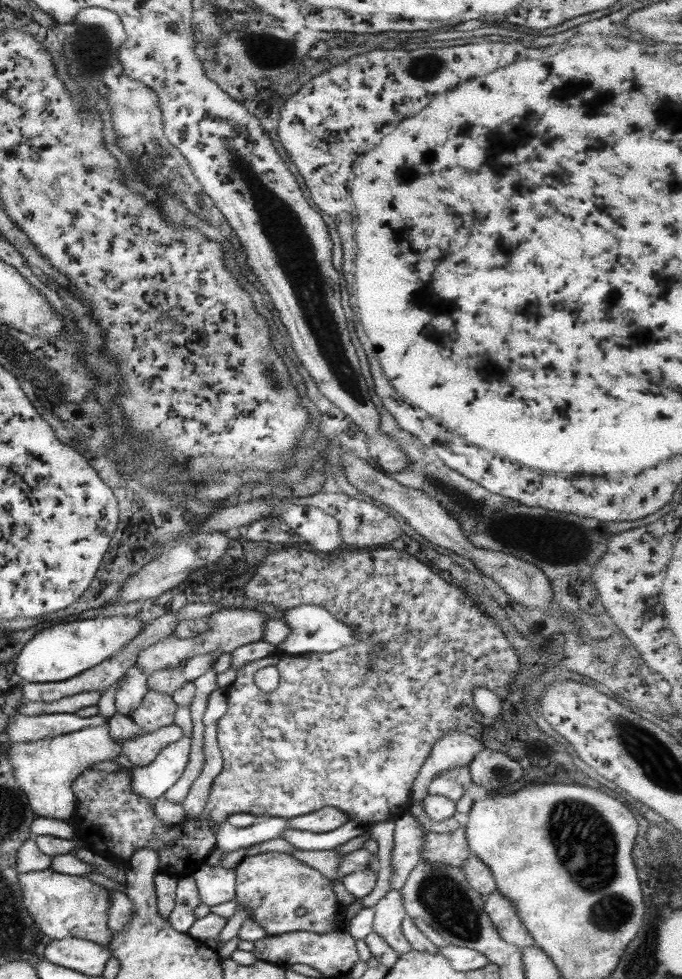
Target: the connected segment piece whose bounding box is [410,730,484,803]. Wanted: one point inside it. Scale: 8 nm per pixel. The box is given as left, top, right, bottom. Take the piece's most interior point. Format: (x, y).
(454, 749)

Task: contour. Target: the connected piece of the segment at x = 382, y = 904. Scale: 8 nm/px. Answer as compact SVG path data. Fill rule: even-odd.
M390 890L373 906L371 930L386 942L395 954L402 955L411 950L401 932L401 921L406 917L399 891Z

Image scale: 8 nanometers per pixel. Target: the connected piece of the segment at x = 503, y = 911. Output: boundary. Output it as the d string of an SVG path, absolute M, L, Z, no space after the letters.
M496 890L484 899L484 913L497 930L503 942L512 944L515 948L527 948L534 944L534 940L527 934L521 921L518 920L516 910L511 903Z

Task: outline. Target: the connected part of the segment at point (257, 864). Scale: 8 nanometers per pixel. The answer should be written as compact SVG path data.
M288 854L246 858L237 873L234 896L237 904L246 906L250 910L252 919L263 928L267 935L299 931L321 934L343 928L337 916L341 906L334 899L330 881L317 870L305 866Z

